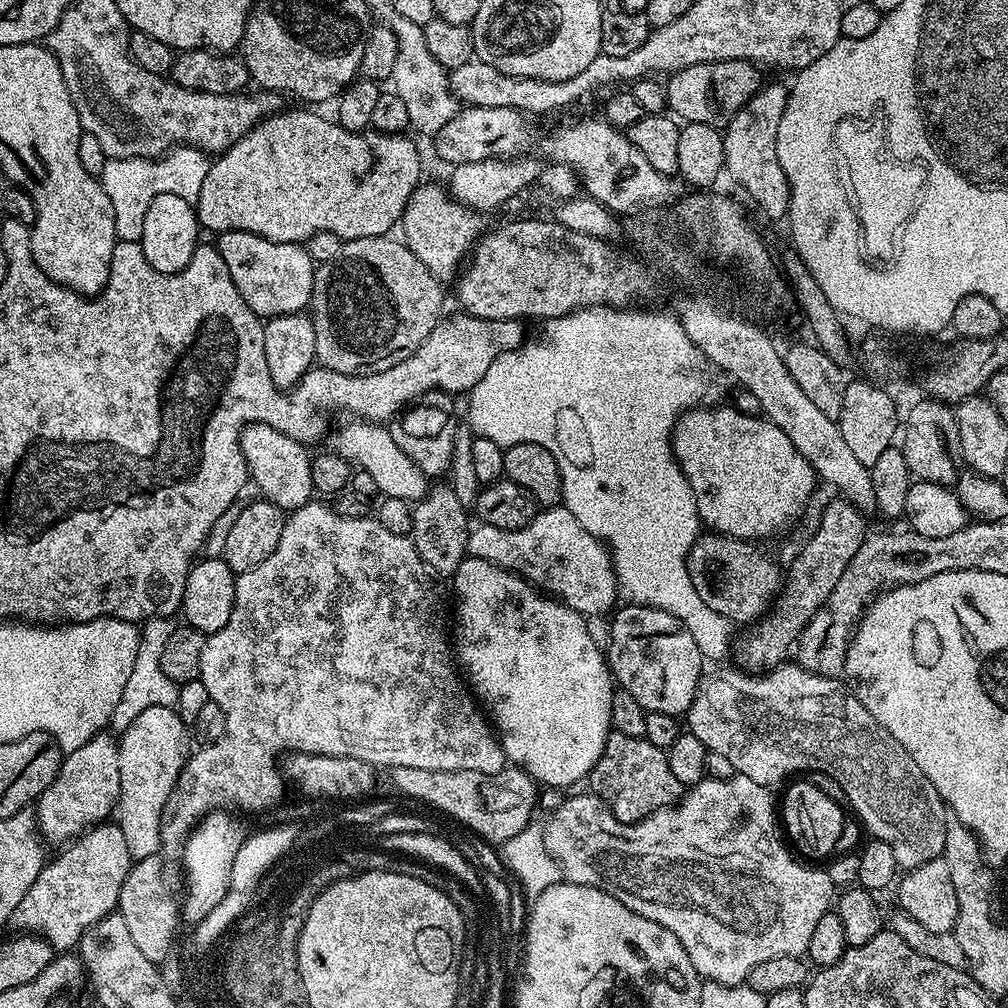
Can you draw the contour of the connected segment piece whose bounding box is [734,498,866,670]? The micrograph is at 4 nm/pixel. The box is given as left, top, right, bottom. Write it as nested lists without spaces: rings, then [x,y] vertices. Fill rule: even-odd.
[[[835,498],[824,508],[824,513],[817,522],[817,532],[805,542],[800,548],[800,553],[792,560],[792,565],[786,568],[786,579],[782,584],[782,591],[775,601],[774,607],[763,618],[756,621],[755,624],[747,625],[743,629],[744,632],[739,633],[738,643],[734,648],[734,656],[736,652],[735,663],[744,670],[771,670],[780,667],[789,659],[790,653],[793,651],[794,645],[803,634],[804,627],[810,622],[816,611],[830,598],[830,594],[834,591],[839,578],[846,571],[846,566],[850,564],[850,560],[854,554],[858,553],[858,548],[862,546],[866,529],[864,529],[865,513],[856,511],[852,507],[852,503],[843,498]]]

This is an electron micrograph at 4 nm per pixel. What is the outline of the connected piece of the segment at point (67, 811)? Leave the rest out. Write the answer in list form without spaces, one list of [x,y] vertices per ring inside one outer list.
[[[101,734],[90,738],[86,746],[78,746],[78,750],[65,755],[54,782],[40,795],[34,808],[40,835],[49,845],[71,842],[88,829],[105,823],[111,812],[113,815],[119,798],[120,745],[117,737]]]

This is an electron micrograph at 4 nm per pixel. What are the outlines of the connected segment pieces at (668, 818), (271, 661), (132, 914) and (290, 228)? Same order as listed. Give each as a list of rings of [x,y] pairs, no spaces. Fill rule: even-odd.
[[[739,774],[725,780],[705,778],[691,785],[690,790],[681,795],[675,806],[660,808],[637,824],[622,822],[595,794],[572,796],[549,818],[548,825],[543,825],[544,845],[567,883],[601,888],[602,891],[612,896],[619,896],[621,900],[627,902],[630,910],[634,910],[634,914],[642,914],[642,918],[650,918],[650,922],[658,922],[658,926],[670,930],[670,934],[674,934],[674,938],[682,942],[690,962],[694,962],[694,970],[704,980],[740,986],[747,981],[748,975],[756,966],[767,962],[770,958],[803,957],[810,946],[810,937],[812,937],[818,918],[822,918],[822,914],[826,914],[834,904],[831,874],[823,872],[820,866],[801,862],[782,839],[782,832],[778,827],[778,804],[777,801],[776,804],[772,801],[772,792],[773,789],[769,785],[759,784]]]
[[[310,502],[301,508],[291,509],[290,515],[285,519],[282,538],[278,538],[274,554],[270,554],[266,562],[258,562],[254,570],[246,570],[237,575],[234,610],[230,614],[230,622],[226,622],[222,630],[211,633],[204,641],[199,680],[206,686],[208,698],[222,706],[222,714],[226,714],[226,730],[222,738],[205,743],[200,746],[204,748],[198,749],[197,752],[195,749],[189,755],[188,761],[178,774],[178,782],[174,782],[170,790],[170,798],[166,798],[166,806],[162,806],[160,852],[165,861],[183,861],[184,843],[188,840],[188,835],[211,812],[227,810],[233,814],[245,814],[244,812],[264,812],[267,808],[274,807],[283,798],[284,786],[286,787],[285,777],[278,767],[278,758],[283,757],[285,753],[308,752],[310,755],[360,758],[381,769],[384,767],[385,770],[474,770],[482,774],[498,774],[506,766],[504,748],[493,725],[478,707],[473,693],[466,687],[454,663],[454,648],[450,643],[450,620],[449,617],[448,620],[444,617],[444,600],[436,589],[437,581],[433,573],[422,562],[411,535],[390,533],[376,518],[346,518],[338,514],[335,507],[328,505],[327,508],[324,504],[316,503]]]
[[[159,855],[135,861],[126,874],[126,882],[122,882],[118,905],[122,918],[126,918],[130,938],[134,938],[134,946],[138,946],[143,956],[153,962],[166,960],[178,925],[178,900],[172,897],[173,889],[164,880],[164,870],[165,865]]]
[[[281,110],[263,120],[248,132],[241,140],[234,142],[225,152],[219,153],[209,163],[206,170],[206,179],[202,182],[202,190],[198,190],[198,198],[194,202],[196,216],[199,220],[199,227],[206,230],[209,228],[212,234],[221,232],[249,232],[255,236],[266,238],[270,242],[279,244],[300,244],[308,242],[315,232],[329,232],[337,236],[337,241],[347,242],[358,238],[374,238],[375,236],[387,236],[399,225],[400,217],[404,215],[406,202],[412,197],[412,191],[422,182],[420,176],[420,152],[412,140],[407,140],[407,135],[393,134],[390,132],[378,132],[365,130],[363,132],[351,132],[340,124],[319,116],[319,111],[304,110],[308,112],[287,112]]]

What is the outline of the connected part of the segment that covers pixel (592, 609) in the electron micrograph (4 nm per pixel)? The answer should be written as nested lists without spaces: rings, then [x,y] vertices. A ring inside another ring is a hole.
[[[563,506],[537,511],[535,518],[518,530],[498,530],[498,526],[477,523],[468,533],[468,555],[494,562],[506,571],[524,577],[539,591],[559,600],[585,618],[607,617],[617,607],[616,567],[612,565],[612,553],[608,545],[594,538],[594,534],[582,530],[582,522],[578,522],[578,518],[574,518],[574,514]]]

